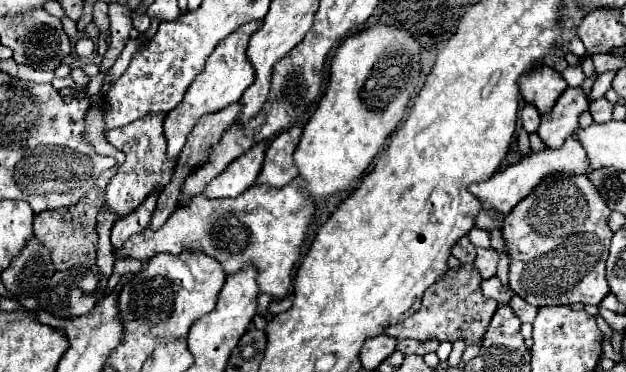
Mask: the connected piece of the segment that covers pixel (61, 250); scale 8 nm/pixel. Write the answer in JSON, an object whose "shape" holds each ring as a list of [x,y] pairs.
{"shape":[[[116,167],[106,169],[96,185],[72,207],[62,207],[56,211],[44,211],[34,217],[34,235],[38,241],[50,251],[52,263],[56,271],[66,271],[74,265],[92,265],[96,259],[96,245],[98,245],[98,233],[96,233],[96,215],[100,211],[100,203],[104,197],[104,189],[108,181],[116,175]]]}

